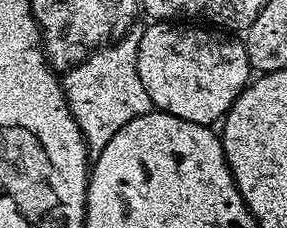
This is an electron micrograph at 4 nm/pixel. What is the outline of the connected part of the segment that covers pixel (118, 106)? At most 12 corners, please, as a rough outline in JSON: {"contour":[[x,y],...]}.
{"contour":[[145,26],[64,71],[90,155],[154,109],[137,63]]}

